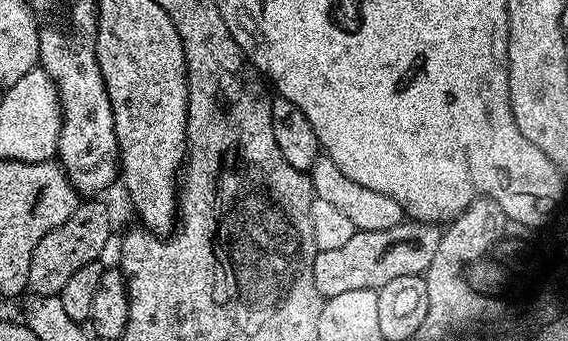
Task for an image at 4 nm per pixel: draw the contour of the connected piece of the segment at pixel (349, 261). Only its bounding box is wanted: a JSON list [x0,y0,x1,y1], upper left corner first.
[307,220,441,300]

